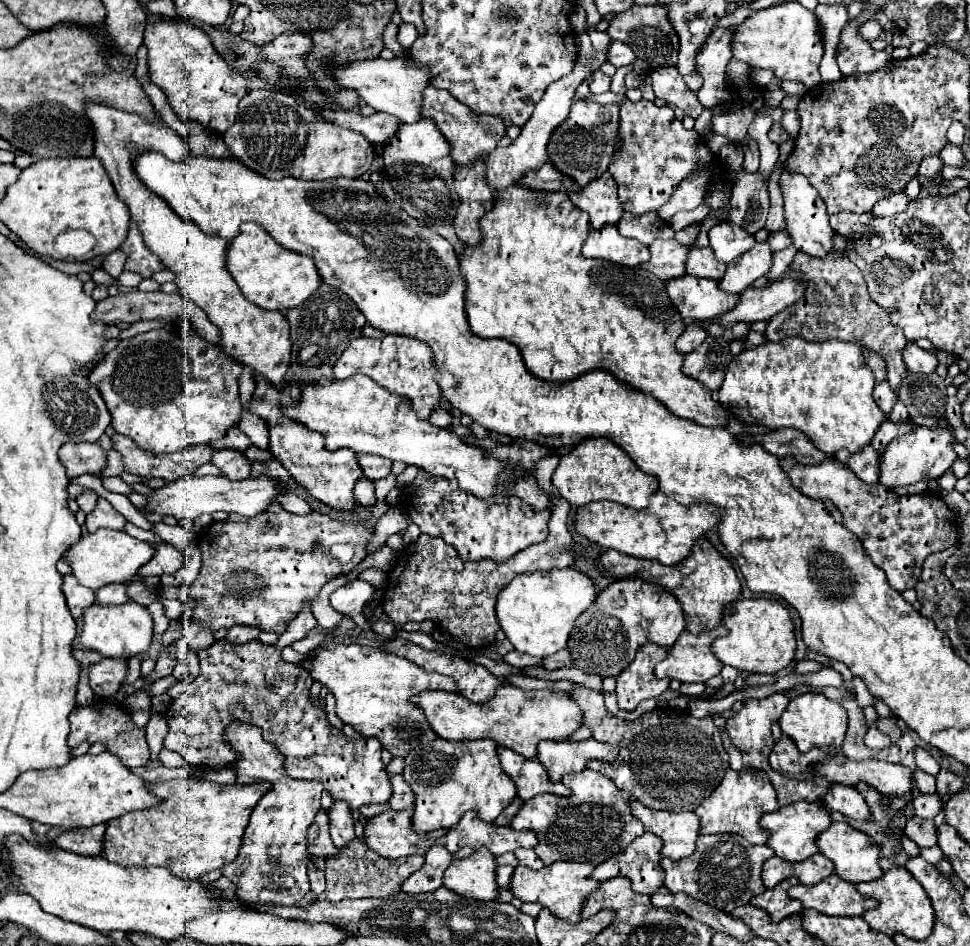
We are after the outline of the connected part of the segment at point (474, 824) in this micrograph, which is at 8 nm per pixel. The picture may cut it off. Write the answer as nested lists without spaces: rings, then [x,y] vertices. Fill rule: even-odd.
[[[473,811],[463,815],[461,821],[443,837],[443,845],[451,855],[455,855],[463,847],[487,847],[497,857],[507,851],[515,851],[517,847],[535,847],[535,843],[537,841],[533,831],[511,831],[511,827],[483,823],[481,819],[475,819]]]

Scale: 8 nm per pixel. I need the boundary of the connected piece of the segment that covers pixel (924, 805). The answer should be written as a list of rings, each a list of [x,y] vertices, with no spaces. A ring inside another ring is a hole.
[[[919,795],[913,801],[913,807],[915,807],[915,815],[917,817],[933,819],[943,809],[943,801],[937,795]]]

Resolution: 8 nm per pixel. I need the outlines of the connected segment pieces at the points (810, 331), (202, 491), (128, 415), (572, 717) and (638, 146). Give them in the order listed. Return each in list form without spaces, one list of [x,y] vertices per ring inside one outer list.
[[[803,253],[795,255],[791,269],[803,271],[809,279],[807,291],[803,299],[781,311],[769,321],[765,331],[769,341],[783,341],[787,337],[803,337],[807,341],[827,341],[839,339],[847,343],[865,343],[867,349],[879,353],[887,361],[887,381],[891,389],[897,393],[905,375],[907,367],[903,363],[903,347],[907,339],[903,331],[891,325],[887,311],[873,303],[867,285],[863,281],[863,273],[847,259],[811,259]]]
[[[183,477],[177,481],[171,481],[163,485],[161,489],[155,489],[147,499],[149,503],[141,509],[143,513],[157,513],[157,515],[171,515],[175,519],[197,519],[203,513],[215,513],[215,511],[225,511],[225,513],[239,513],[239,515],[259,515],[259,511],[267,509],[273,501],[275,495],[281,495],[281,491],[275,491],[275,483],[271,479],[243,479],[243,481],[231,481],[227,477]]]
[[[171,323],[119,341],[89,377],[91,385],[97,379],[97,389],[117,433],[131,437],[145,451],[177,453],[191,445],[221,439],[227,427],[239,423],[237,379],[241,371],[241,363],[199,337],[189,323]]]
[[[499,683],[495,695],[485,703],[465,701],[459,693],[425,691],[411,699],[423,709],[431,731],[447,741],[473,741],[493,739],[497,745],[513,749],[515,753],[531,759],[537,755],[537,743],[543,739],[563,741],[581,727],[581,711],[567,693],[551,691],[523,691],[509,683]]]
[[[629,99],[623,101],[619,107],[621,111],[621,151],[615,155],[609,173],[615,177],[619,185],[619,199],[631,215],[643,215],[647,211],[657,211],[661,205],[669,201],[673,191],[679,187],[683,179],[691,173],[699,171],[701,167],[709,171],[709,183],[705,193],[705,203],[713,209],[727,207],[727,211],[719,217],[719,221],[729,221],[729,197],[731,185],[725,173],[723,163],[717,155],[713,155],[707,147],[707,141],[697,131],[687,131],[683,123],[675,117],[673,109],[657,107],[651,101],[637,101],[631,103]]]

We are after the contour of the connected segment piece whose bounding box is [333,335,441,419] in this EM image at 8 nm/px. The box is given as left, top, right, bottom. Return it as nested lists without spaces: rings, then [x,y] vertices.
[[[385,335],[381,339],[359,337],[343,351],[333,367],[335,379],[347,379],[351,375],[367,375],[387,391],[409,399],[411,409],[419,419],[429,419],[431,411],[439,407],[439,385],[435,381],[435,367],[431,365],[431,349],[413,337],[405,335]]]

